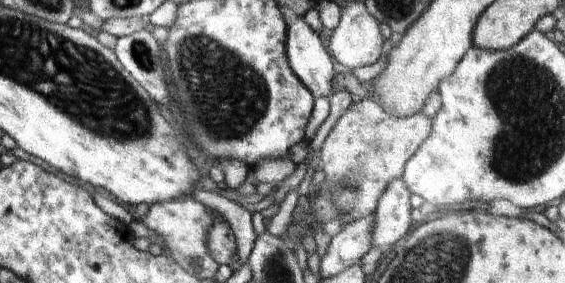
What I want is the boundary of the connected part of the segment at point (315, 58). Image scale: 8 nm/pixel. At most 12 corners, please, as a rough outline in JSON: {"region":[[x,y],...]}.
{"region":[[304,17],[286,23],[286,58],[312,98],[333,93],[331,55]]}

